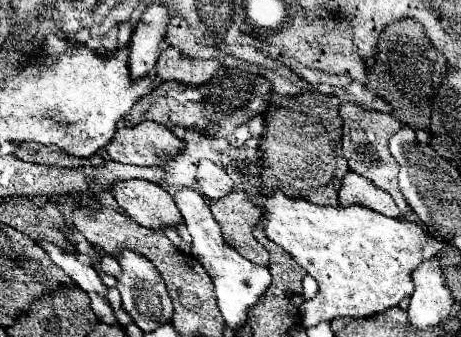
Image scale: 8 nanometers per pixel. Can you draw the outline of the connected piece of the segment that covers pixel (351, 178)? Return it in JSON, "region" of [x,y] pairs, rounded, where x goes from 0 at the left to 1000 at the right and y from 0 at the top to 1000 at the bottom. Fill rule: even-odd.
{"region":[[[759,510],[746,522],[746,540],[733,564],[733,605],[755,611],[755,605],[781,605],[794,617],[807,617],[833,641],[846,647],[868,647],[868,629],[855,605],[855,593],[846,588],[842,570],[816,558],[803,534]]]}

